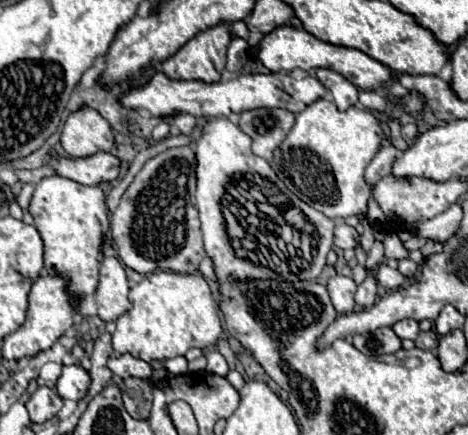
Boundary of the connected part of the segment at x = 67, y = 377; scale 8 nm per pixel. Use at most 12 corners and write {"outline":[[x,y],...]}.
{"outline":[[77,364],[63,366],[57,394],[81,400],[91,378]]}

